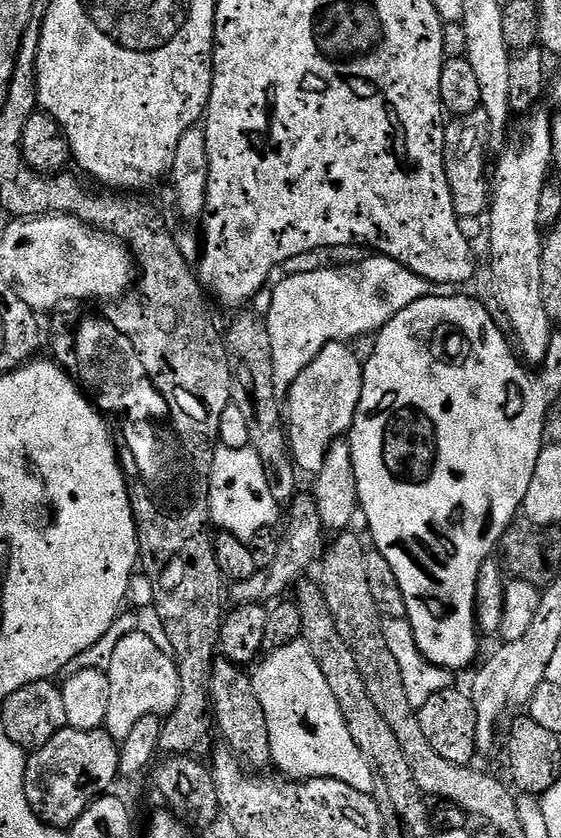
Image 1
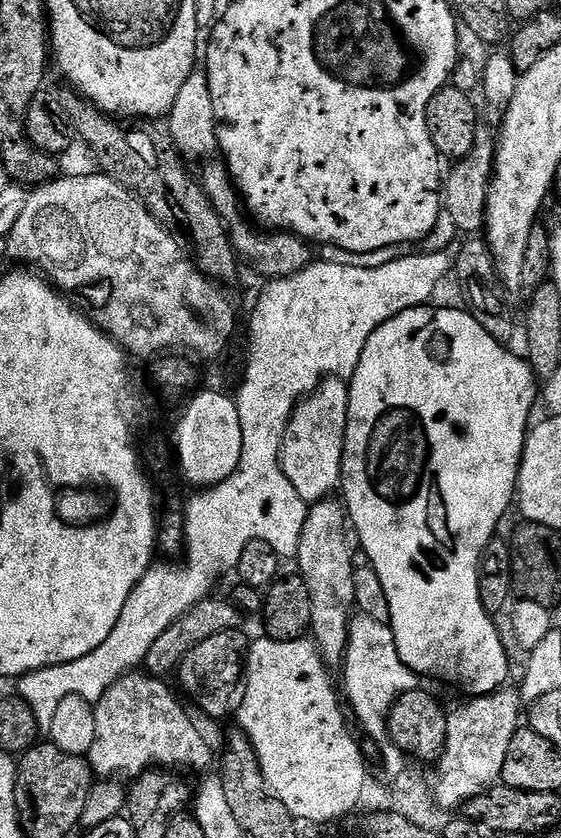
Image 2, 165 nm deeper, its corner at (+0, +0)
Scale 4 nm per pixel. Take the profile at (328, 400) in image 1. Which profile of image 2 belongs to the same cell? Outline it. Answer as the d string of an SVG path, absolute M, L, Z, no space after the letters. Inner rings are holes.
M329 378L311 396L304 397L293 410L284 432L280 464L304 503L311 506L329 499L342 484L344 435L348 425L349 385L340 378Z

